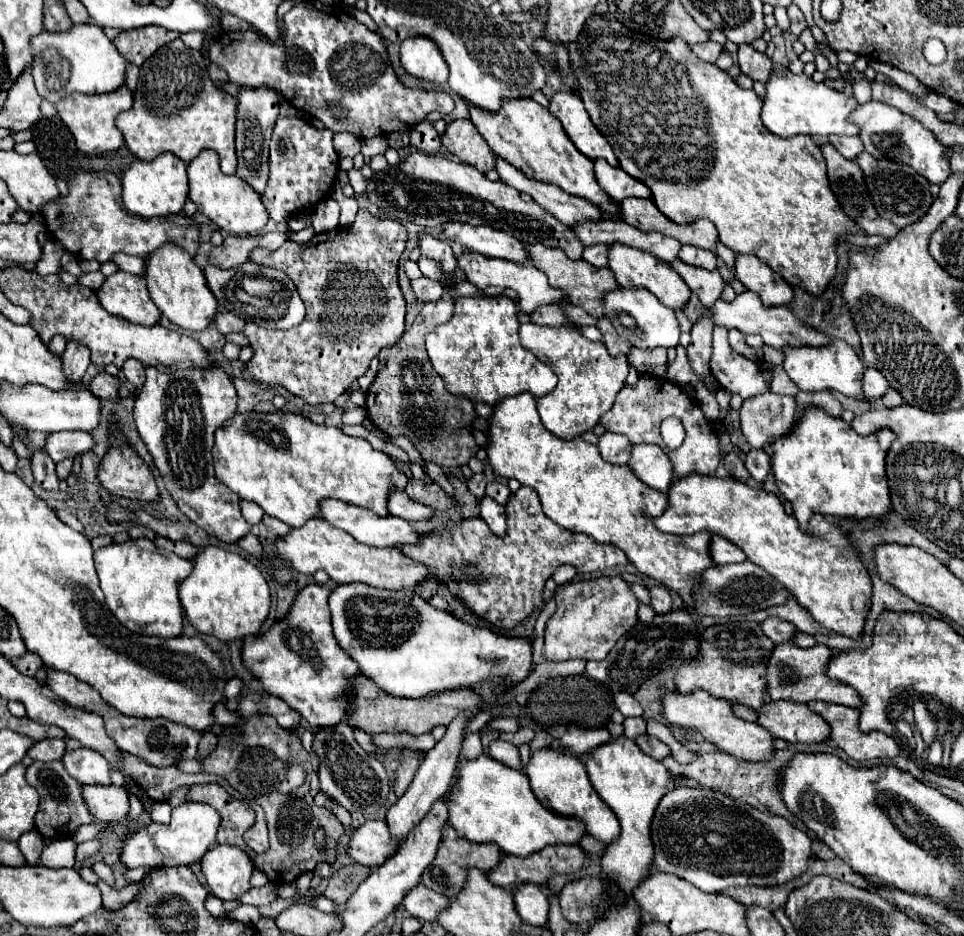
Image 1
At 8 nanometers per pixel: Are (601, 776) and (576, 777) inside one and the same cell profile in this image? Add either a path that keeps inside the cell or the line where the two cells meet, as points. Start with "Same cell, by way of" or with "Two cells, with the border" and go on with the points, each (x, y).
Two cells, with the border (582, 757), (590, 783), (594, 786), (596, 793), (614, 811), (621, 827), (620, 837), (611, 845), (606, 846)

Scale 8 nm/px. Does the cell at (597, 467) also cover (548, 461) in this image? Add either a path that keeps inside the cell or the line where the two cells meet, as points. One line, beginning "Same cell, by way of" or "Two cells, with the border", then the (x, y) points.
Same cell, by way of (572, 461)

